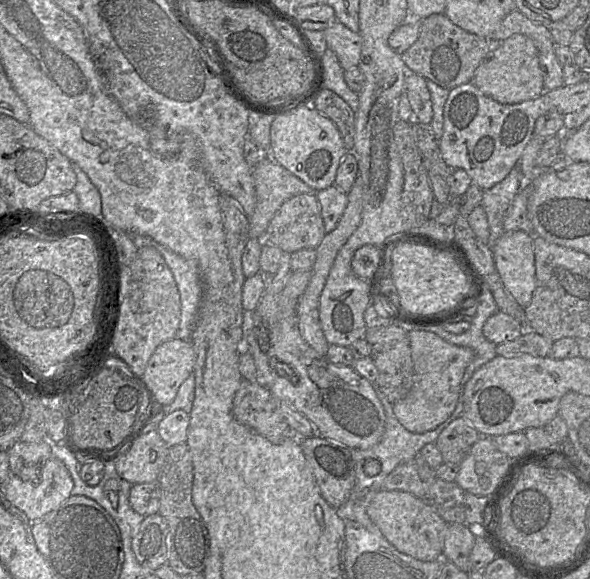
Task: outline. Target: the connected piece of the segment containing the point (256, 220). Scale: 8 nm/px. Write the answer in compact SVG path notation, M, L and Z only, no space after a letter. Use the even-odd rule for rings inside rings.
M266 157L252 169L255 185L255 209L249 216L248 237L264 239L276 211L288 199L299 194L317 194L272 157Z

